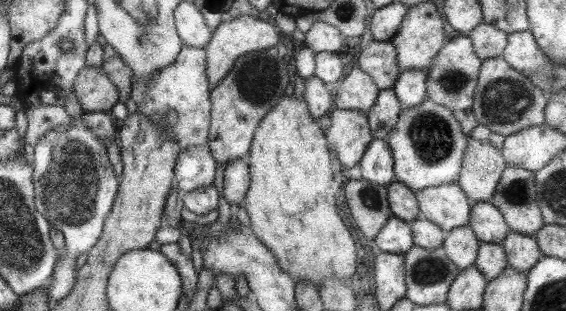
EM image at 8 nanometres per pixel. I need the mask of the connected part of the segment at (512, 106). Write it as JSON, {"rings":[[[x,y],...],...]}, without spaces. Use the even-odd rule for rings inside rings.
{"rings":[[[500,56],[482,62],[473,110],[479,123],[491,131],[509,136],[528,127],[543,125],[546,121],[545,109],[548,99],[545,92],[526,74],[519,73]]]}

